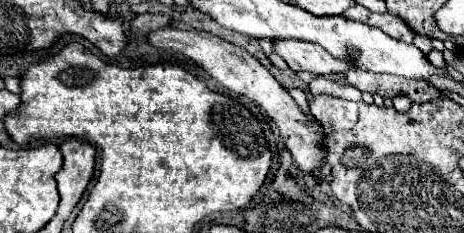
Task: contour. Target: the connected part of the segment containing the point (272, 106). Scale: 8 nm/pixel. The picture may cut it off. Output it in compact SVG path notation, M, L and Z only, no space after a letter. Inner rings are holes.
M165 27L165 29L157 29L149 41L157 49L171 49L171 51L177 51L177 53L193 59L199 67L203 67L215 81L225 85L229 91L239 93L239 95L247 97L249 101L253 101L255 105L259 105L261 111L277 125L287 151L293 155L293 161L305 173L319 175L321 163L325 161L325 149L321 145L321 139L325 139L323 129L319 129L307 121L307 117L301 113L301 109L297 107L293 97L287 93L287 89L281 87L277 83L277 79L269 73L269 69L265 69L253 55L249 55L245 49L241 49L225 39L219 39L211 33L197 31L197 29Z

